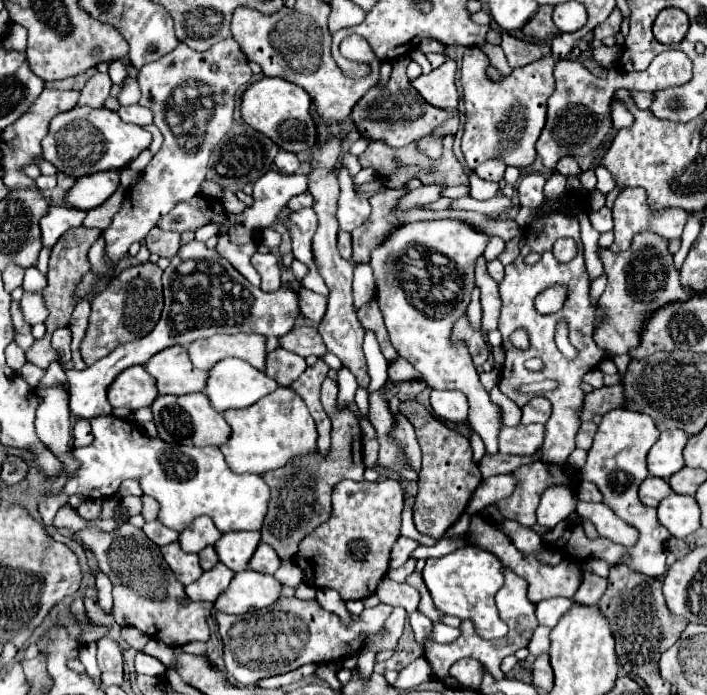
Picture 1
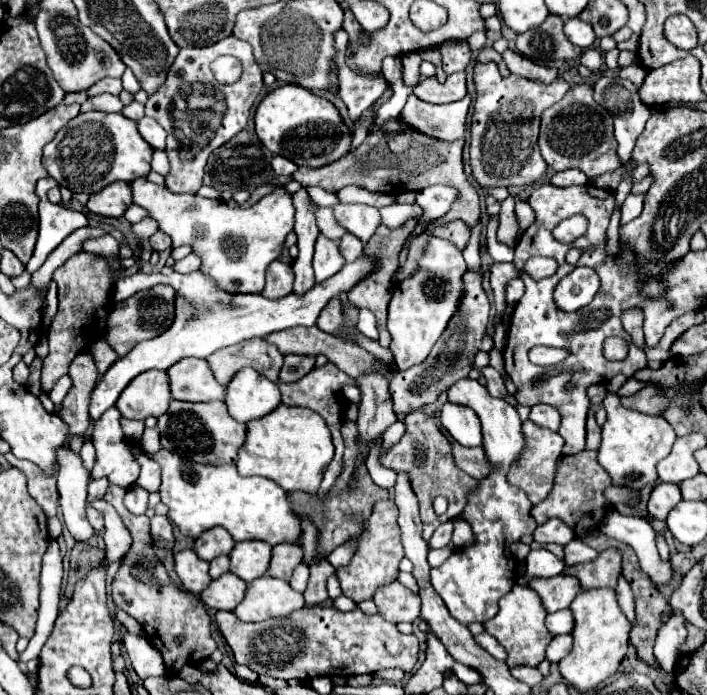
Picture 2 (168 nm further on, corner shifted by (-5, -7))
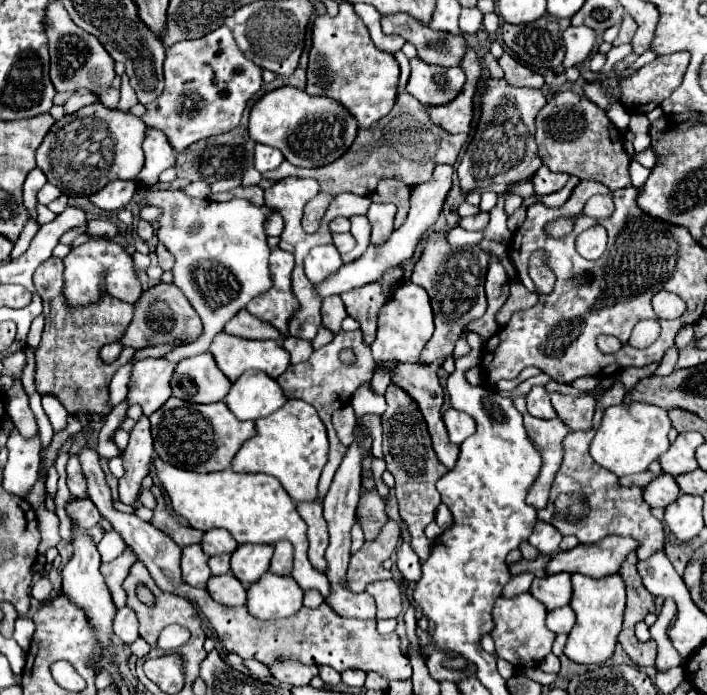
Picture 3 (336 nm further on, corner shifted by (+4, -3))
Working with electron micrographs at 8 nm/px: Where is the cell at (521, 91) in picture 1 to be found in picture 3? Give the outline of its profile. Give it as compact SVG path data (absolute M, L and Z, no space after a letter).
M485 80L481 94L481 116L475 134L457 166L459 182L465 194L473 188L491 186L497 182L517 184L531 178L541 168L541 158L535 144L535 116L545 106L547 96L535 88L515 88L503 80Z

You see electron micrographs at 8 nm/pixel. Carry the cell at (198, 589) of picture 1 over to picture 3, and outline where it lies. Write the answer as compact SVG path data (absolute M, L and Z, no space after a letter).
M231 572L223 576L211 576L205 590L215 602L223 606L243 606L247 598L243 584Z

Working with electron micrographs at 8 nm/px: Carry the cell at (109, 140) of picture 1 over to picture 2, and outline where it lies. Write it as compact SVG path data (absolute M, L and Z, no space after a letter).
M84 112L72 118L44 148L42 164L60 186L70 192L94 194L112 182L134 182L148 176L152 148L144 142L134 120L114 112Z

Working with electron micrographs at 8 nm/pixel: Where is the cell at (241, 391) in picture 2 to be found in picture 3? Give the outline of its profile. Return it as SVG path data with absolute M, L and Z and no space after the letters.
M245 370L225 396L225 404L239 420L257 420L273 414L287 402L279 384L261 370Z

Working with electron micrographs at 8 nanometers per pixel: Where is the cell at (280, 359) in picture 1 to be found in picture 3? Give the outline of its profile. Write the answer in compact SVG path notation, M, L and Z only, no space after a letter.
M289 336L289 338L285 338L281 342L281 346L289 352L291 364L301 364L301 362L305 362L313 354L311 342L307 342L307 340L299 340L299 338L291 338Z

